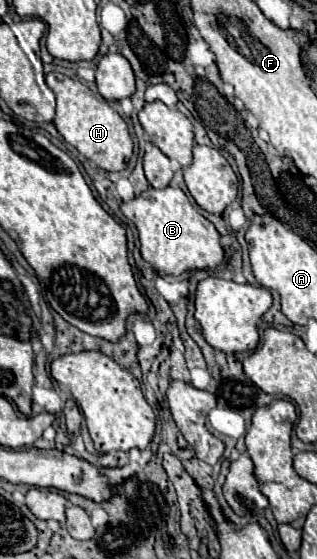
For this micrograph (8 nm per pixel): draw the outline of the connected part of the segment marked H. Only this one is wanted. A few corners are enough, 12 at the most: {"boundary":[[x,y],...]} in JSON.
{"boundary":[[47,73],[63,139],[123,171],[133,139],[121,115],[79,79]]}

